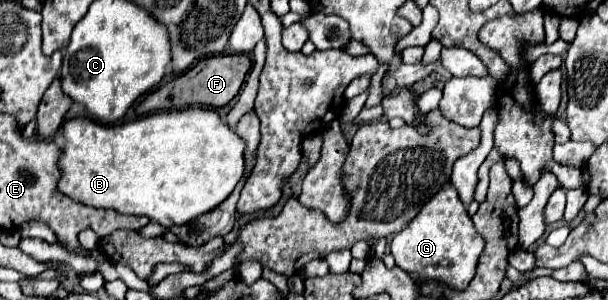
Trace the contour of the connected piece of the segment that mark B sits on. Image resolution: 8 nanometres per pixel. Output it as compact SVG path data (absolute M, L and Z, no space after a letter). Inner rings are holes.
M208 107L158 111L120 125L100 125L88 117L74 117L64 123L62 133L66 139L58 159L58 191L62 195L86 207L114 209L122 215L144 215L164 227L184 225L220 205L244 173L244 141Z

